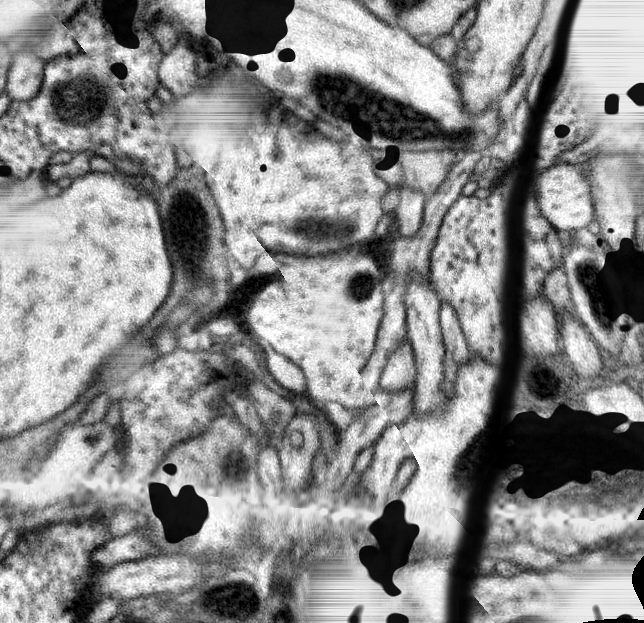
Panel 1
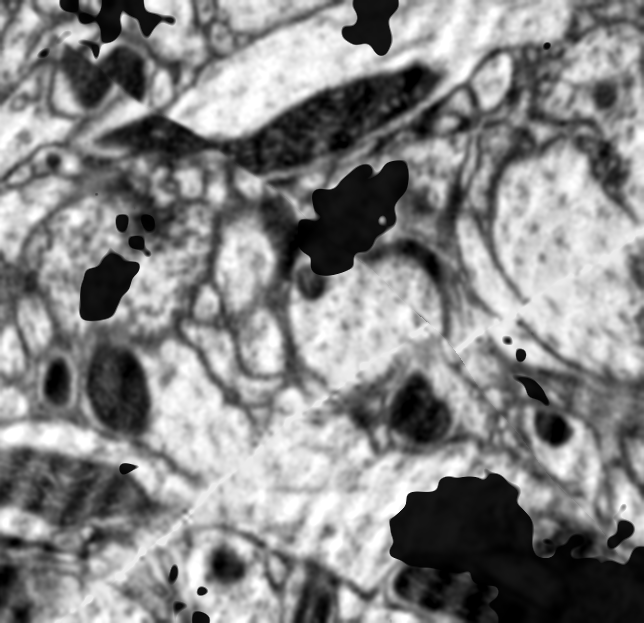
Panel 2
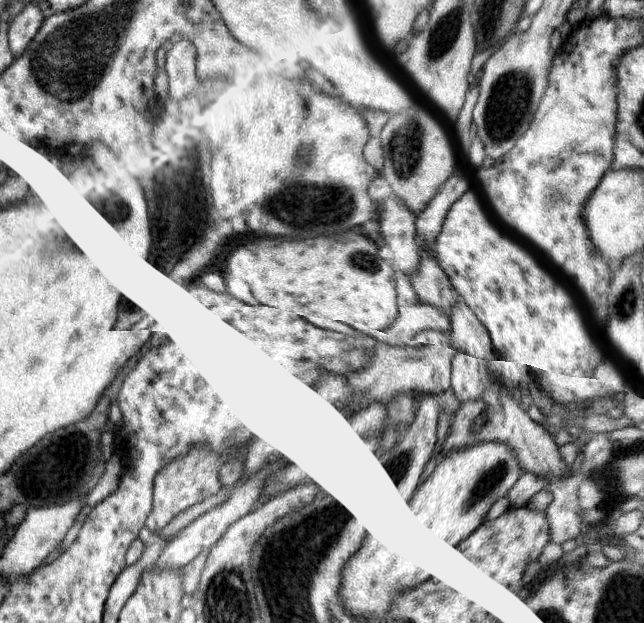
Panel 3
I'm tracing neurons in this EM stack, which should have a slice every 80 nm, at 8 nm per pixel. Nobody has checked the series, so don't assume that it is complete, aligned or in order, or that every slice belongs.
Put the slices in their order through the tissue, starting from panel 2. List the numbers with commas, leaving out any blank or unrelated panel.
2, 1, 3

